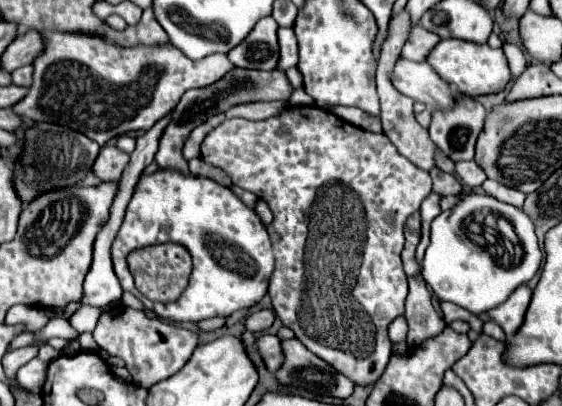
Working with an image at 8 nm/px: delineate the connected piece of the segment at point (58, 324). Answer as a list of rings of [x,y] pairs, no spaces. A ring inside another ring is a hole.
[[[52,318],[42,330],[34,332],[36,340],[34,340],[34,346],[42,346],[46,340],[58,336],[58,338],[66,338],[66,340],[72,340],[72,338],[78,338],[78,332],[70,326],[68,320],[64,318]]]

